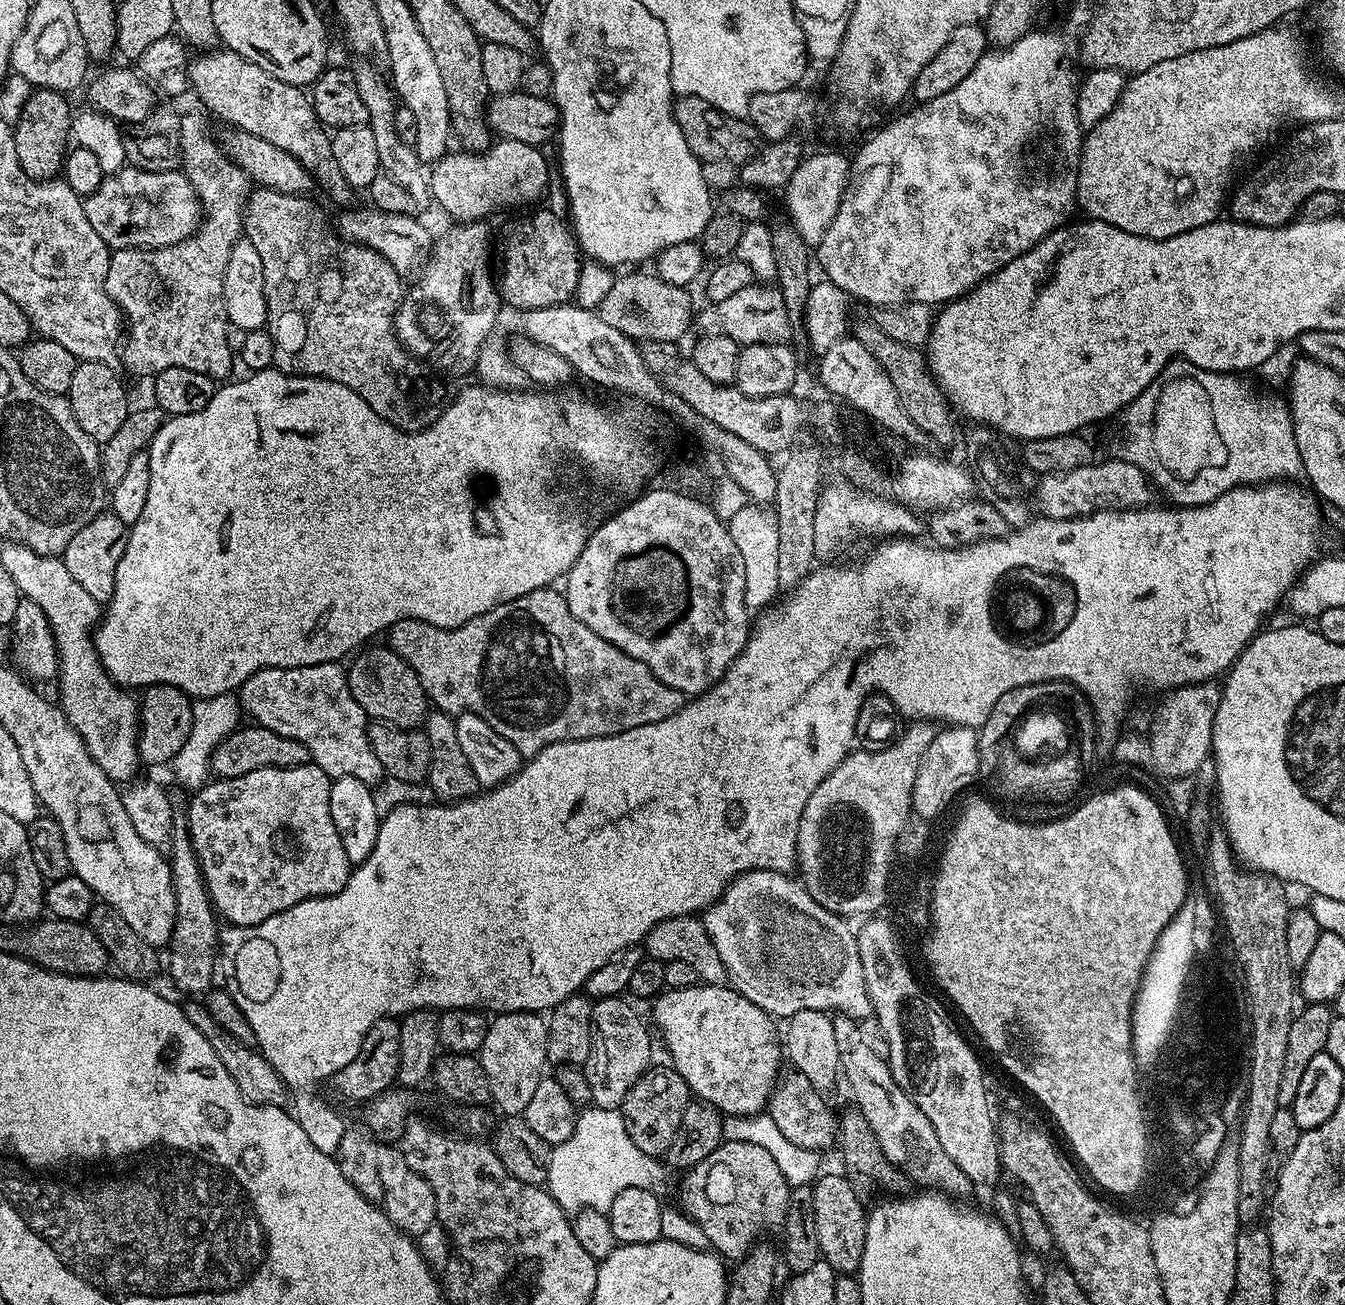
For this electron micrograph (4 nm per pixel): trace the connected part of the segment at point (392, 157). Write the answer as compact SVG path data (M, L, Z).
M360 62L362 64L354 68L358 94L362 94L362 102L366 102L368 111L367 127L372 129L374 142L378 146L378 162L383 172L390 174L394 182L405 187L410 198L414 199L418 210L433 205L432 191L429 188L429 169L416 156L416 150L413 145L407 144L398 136L398 130L395 129L395 112L398 107L397 97L390 87L389 81L384 80L371 68L371 63Z

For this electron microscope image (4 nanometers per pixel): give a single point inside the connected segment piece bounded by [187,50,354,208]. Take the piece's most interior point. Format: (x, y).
(239, 91)

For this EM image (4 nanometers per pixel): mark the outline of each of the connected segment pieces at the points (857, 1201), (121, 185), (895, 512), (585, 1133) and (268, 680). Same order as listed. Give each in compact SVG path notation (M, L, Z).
M821 1175L811 1185L814 1222L816 1223L816 1237L818 1238L822 1259L837 1274L852 1274L859 1269L862 1262L862 1250L866 1242L868 1218L865 1201L860 1193L856 1191L855 1183L847 1175L839 1175Z
M125 166L105 175L103 182L85 197L84 209L109 249L165 248L192 235L203 215L200 198L183 171L151 172L145 168Z
M838 478L821 489L818 506L814 514L814 550L819 559L824 560L840 551L846 544L864 534L881 536L901 536L921 539L928 533L928 523L913 509L902 503L874 498L871 493L853 487L848 481Z
M612 1114L604 1128L584 1128L578 1126L566 1142L555 1145L548 1153L546 1176L547 1191L558 1201L560 1207L569 1214L592 1208L596 1212L607 1213L609 1206L627 1188L645 1188L656 1192L656 1184L664 1184L669 1173L659 1159L634 1146L624 1125L623 1115Z
M339 663L315 664L301 668L263 668L238 689L241 709L253 716L255 723L266 730L274 730L274 734L282 734L286 738L294 738L306 746L311 763L316 764L333 778L338 776L357 776L363 780L376 772L379 761L370 746L368 725L370 718L358 706L354 694L348 685L348 673Z

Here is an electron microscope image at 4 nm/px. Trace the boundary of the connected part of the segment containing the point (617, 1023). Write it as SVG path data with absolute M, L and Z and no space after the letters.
M607 996L605 1000L597 1000L592 1005L592 1045L590 1046L590 1054L588 1061L582 1066L584 1071L588 1073L588 1081L590 1082L590 1090L592 1091L592 1104L600 1108L612 1108L608 1110L616 1110L623 1105L624 1099L628 1091L634 1086L634 1082L638 1082L641 1074L648 1071L652 1060L652 1036L649 1025L640 1021L640 1016L624 1001L620 996Z

